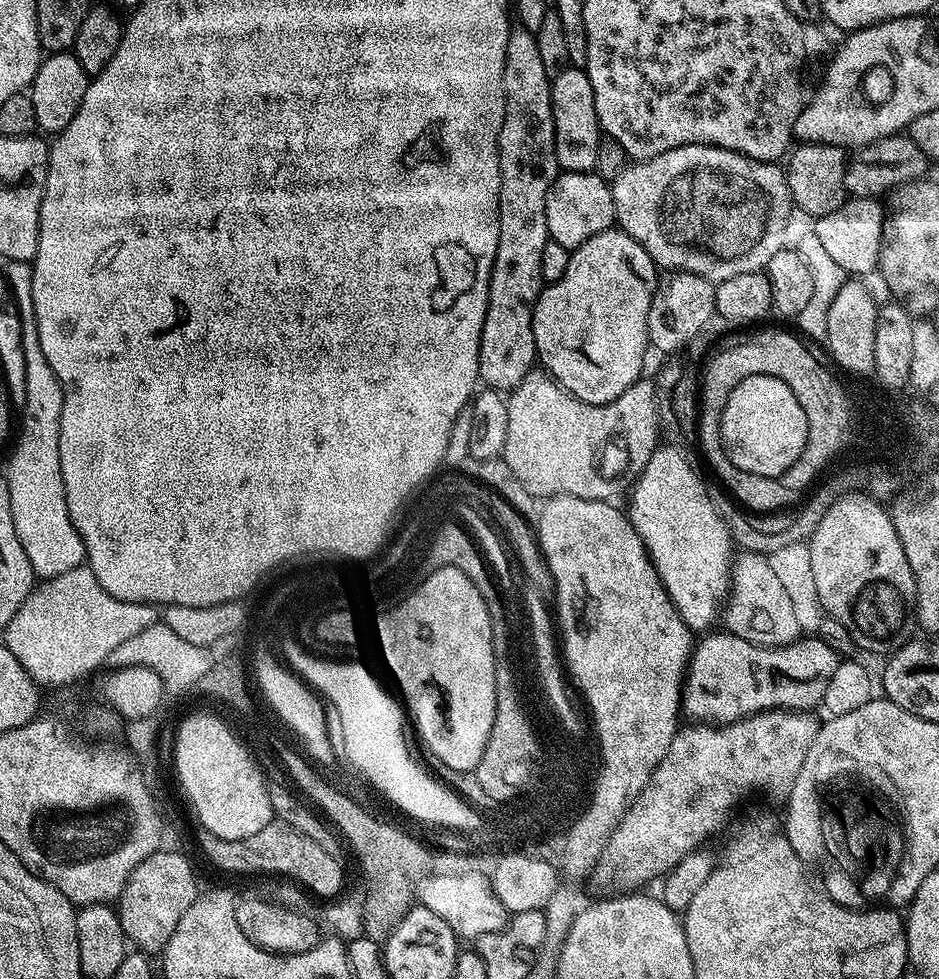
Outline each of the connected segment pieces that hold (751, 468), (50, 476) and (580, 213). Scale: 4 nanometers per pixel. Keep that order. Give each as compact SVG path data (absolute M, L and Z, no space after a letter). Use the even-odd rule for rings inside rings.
M772 376L743 379L722 412L721 440L728 458L740 471L783 477L800 460L807 440L806 411L786 382Z
M26 260L7 261L8 288L12 291L14 311L20 317L22 330L22 354L26 362L26 402L22 409L24 425L20 428L20 441L12 452L12 461L8 464L8 489L10 490L10 510L14 514L14 530L22 542L22 550L26 550L26 558L30 558L33 577L41 581L53 580L58 574L66 574L66 570L74 570L85 563L84 543L70 522L70 514L66 510L64 483L60 469L60 415L64 391L50 370L50 362L46 362L46 354L42 354L42 342L38 342L36 315L34 314L34 298L32 297L32 266Z
M561 171L546 198L546 226L551 240L569 250L582 246L590 238L609 231L616 224L616 207L609 181L595 171Z

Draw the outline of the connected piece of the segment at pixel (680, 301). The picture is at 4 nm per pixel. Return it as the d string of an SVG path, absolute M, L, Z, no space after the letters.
M674 272L656 285L648 319L648 343L664 354L676 354L716 316L716 289L713 281L689 272Z

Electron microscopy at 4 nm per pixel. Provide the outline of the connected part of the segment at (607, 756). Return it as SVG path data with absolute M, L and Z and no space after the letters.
M554 496L547 501L544 512L538 517L539 548L553 574L554 612L557 617L560 615L558 628L560 626L564 631L562 660L567 675L572 680L576 679L588 703L587 711L590 713L592 728L595 723L596 734L594 728L593 731L599 753L599 767L587 806L567 829L564 846L560 848L560 877L542 909L546 918L542 946L552 948L552 952L559 955L575 918L592 903L592 898L584 890L584 884L586 888L586 881L595 871L610 834L645 788L681 727L684 678L688 675L688 662L692 659L694 647L694 633L677 614L672 599L658 578L658 570L648 557L642 538L638 538L627 515L621 509L619 512L614 505L607 500Z

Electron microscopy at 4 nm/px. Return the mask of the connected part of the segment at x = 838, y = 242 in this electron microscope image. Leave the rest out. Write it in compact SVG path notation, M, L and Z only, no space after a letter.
M848 198L845 199L844 205L838 210L834 210L825 216L815 217L814 231L818 239L821 240L822 247L830 254L830 258L834 258L834 262L838 262L838 266L842 266L845 274L851 274L856 278L864 278L867 277L867 272L875 273L880 263L880 247L884 245L885 219L886 216L882 211L882 204L879 199Z

